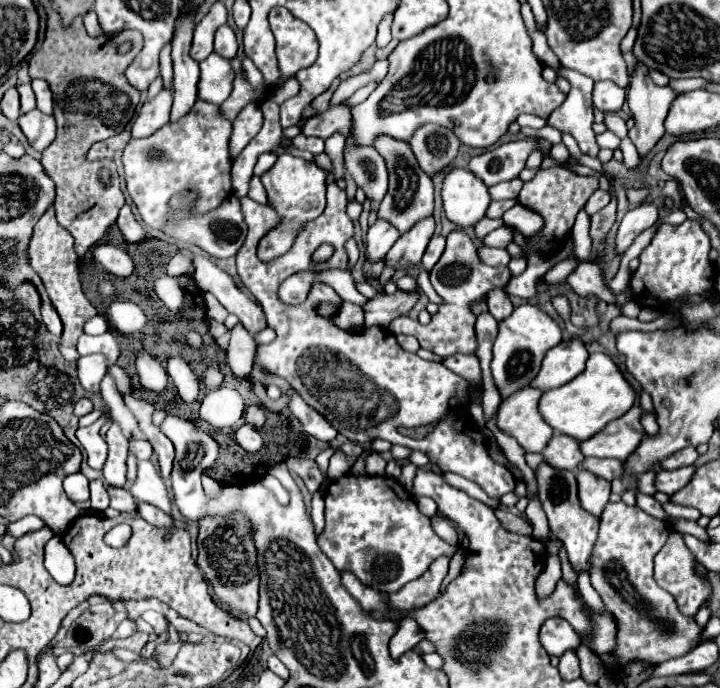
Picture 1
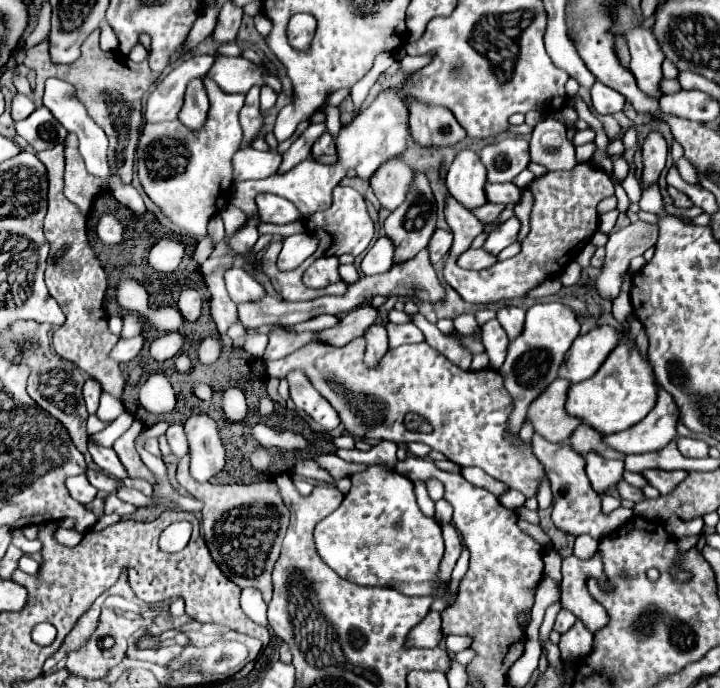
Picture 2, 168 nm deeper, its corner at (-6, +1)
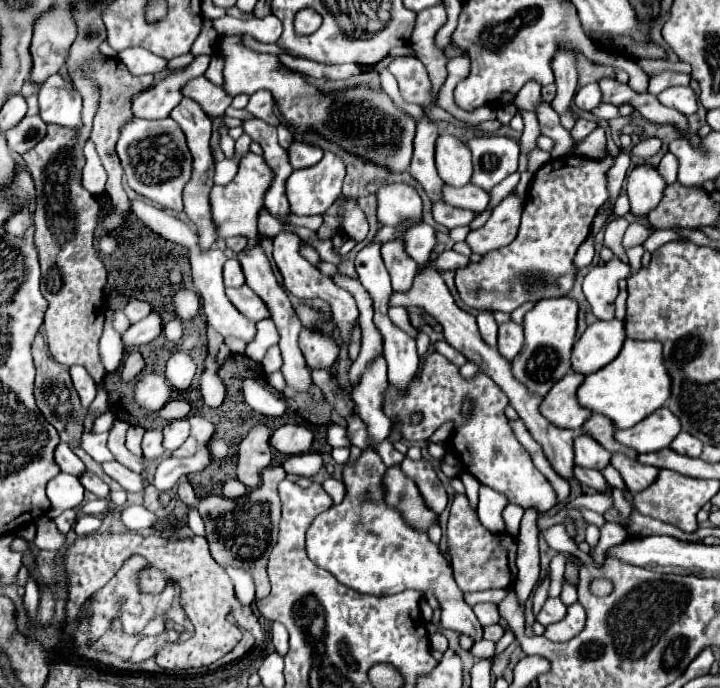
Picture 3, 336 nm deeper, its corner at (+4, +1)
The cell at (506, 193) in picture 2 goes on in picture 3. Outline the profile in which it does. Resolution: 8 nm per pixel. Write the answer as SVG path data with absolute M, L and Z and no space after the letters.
M444 184L442 198L450 206L468 208L472 212L484 212L486 210L486 204L490 200L490 194L484 192L484 190L480 190L474 184L468 184L468 186L462 186L462 188L454 188L454 186Z

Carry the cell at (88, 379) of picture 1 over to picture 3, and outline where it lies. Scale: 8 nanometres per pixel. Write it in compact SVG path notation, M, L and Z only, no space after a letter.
M150 312L146 318L132 324L126 334L122 334L122 344L124 344L124 348L134 348L134 346L148 344L148 342L156 340L162 334L162 328L164 326L162 326L160 314Z

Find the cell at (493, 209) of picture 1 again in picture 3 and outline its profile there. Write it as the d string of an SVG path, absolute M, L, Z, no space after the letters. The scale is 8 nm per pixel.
M434 202L432 204L432 216L438 224L446 226L446 228L456 228L456 226L468 226L474 220L474 212L472 210L462 210L462 208L454 208L448 206L444 202Z

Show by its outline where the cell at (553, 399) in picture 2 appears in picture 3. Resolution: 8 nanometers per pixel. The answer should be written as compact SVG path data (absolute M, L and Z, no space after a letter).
M570 372L560 382L556 382L540 406L542 416L560 428L578 430L592 416L592 412L580 406L576 398L576 390L582 382L584 376L578 372Z

